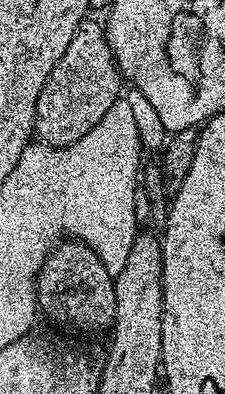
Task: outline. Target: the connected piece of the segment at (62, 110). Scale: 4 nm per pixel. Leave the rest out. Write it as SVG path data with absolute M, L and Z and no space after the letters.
M94 16L86 17L76 28L72 44L64 48L64 56L60 56L56 68L52 68L40 92L40 100L36 100L35 135L48 146L76 144L80 136L92 132L92 128L104 120L104 112L119 101L122 86L124 79L106 39L105 25Z

